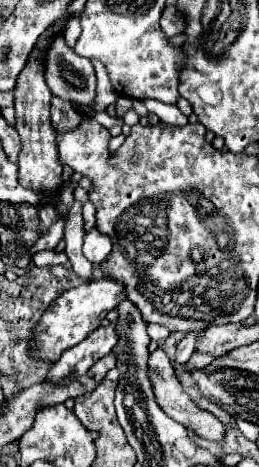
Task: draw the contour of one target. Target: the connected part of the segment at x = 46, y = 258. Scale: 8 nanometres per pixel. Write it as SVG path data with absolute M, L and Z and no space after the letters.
M41 250L32 257L32 262L37 267L60 265L68 261L68 257L64 251L55 253L51 250Z

